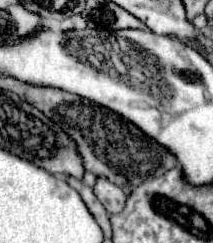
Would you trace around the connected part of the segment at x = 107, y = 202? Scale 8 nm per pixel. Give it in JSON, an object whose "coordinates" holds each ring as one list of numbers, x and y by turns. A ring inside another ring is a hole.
{"coordinates":[[97,178,97,184,95,184,93,190,95,190,95,196,99,198,99,202,105,206,105,210,109,214,119,214,125,208,125,200,127,200,125,192,119,186,111,184,109,180]]}

